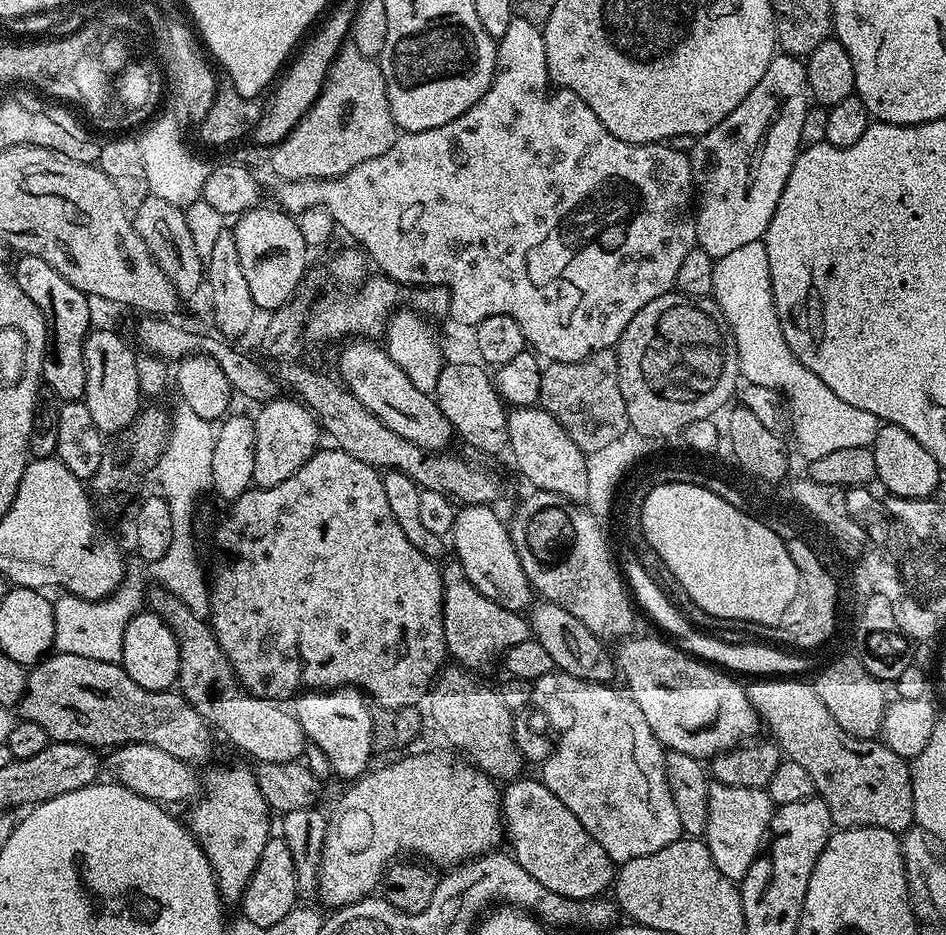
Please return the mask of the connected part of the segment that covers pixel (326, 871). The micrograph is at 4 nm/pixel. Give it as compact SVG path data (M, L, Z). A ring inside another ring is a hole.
M447 751L401 755L396 758L401 760L361 776L337 802L336 813L328 816L318 889L319 899L324 899L329 909L345 908L373 895L388 871L389 863L397 858L419 858L432 866L441 864L442 869L448 870L499 849L496 847L500 840L502 844L506 829L502 823L502 792L497 781L463 755Z

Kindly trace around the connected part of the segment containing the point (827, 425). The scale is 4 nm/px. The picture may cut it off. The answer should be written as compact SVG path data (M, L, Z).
M755 240L747 246L742 246L732 253L719 257L714 266L714 286L711 299L722 310L730 330L734 334L734 342L738 350L738 362L740 363L741 377L749 384L758 386L770 386L780 393L786 401L786 412L792 415L792 432L796 435L796 444L804 455L805 461L814 458L823 458L833 450L846 450L850 446L862 446L871 448L878 430L882 427L882 421L867 410L858 410L858 406L850 406L850 402L842 402L818 374L806 370L798 358L786 346L786 338L782 334L782 326L778 322L776 306L772 303L772 279L770 278L770 258L766 258L766 246L763 242Z

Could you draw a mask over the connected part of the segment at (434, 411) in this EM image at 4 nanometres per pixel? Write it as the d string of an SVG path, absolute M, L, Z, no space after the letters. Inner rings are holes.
M352 338L341 348L344 349L340 352L339 379L354 394L354 398L362 402L362 406L378 418L378 422L390 426L394 434L414 442L414 446L422 446L427 452L443 452L449 447L454 433L450 422L446 422L446 414L442 414L429 393L418 390L418 386L414 386L410 378L398 370L379 343L368 338Z

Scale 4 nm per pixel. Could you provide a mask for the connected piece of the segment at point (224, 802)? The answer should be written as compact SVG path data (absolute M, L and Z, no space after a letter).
M216 768L202 784L202 795L191 805L192 820L190 831L206 854L210 866L216 875L216 885L220 891L221 901L239 901L244 895L246 886L254 874L254 866L258 866L258 858L262 858L262 849L270 838L268 832L268 816L270 809L262 798L262 790L258 790L255 771L249 768Z

